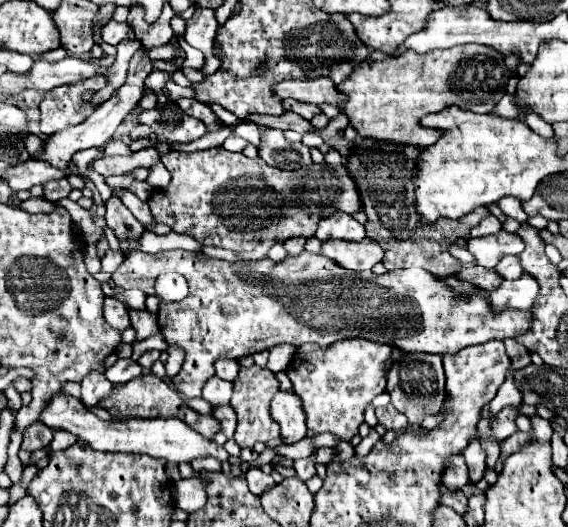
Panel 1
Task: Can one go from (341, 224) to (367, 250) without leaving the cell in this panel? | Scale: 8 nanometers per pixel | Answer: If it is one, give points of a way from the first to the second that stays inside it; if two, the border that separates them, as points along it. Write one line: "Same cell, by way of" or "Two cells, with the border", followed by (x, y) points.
Two cells, with the border (322, 242), (332, 240), (359, 242), (365, 239), (366, 236)

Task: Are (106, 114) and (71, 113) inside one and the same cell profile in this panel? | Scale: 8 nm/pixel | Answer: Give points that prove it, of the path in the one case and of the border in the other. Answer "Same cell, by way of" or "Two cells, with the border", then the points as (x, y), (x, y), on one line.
Two cells, with the border (46, 136), (51, 136), (53, 133), (58, 133), (63, 129), (83, 124), (83, 121), (86, 121), (95, 112), (96, 108)

